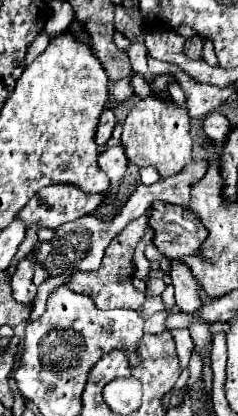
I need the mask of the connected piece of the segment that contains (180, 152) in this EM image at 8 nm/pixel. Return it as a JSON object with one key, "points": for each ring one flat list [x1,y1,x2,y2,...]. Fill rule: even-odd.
{"points":[[147,97,139,101,125,119,121,139,123,139,127,159,137,167,153,165,159,171,161,179,167,179,179,173,185,165,193,161,193,155,191,155,193,139,189,135,189,115,187,115,187,109,177,107,173,101,165,103,155,97]]}

